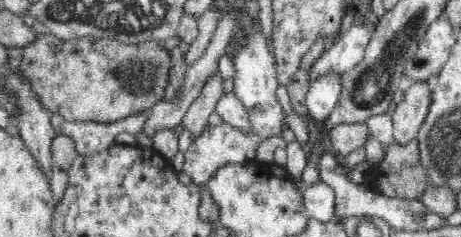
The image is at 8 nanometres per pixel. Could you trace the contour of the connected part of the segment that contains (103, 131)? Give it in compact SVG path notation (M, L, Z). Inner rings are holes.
M150 110L109 125L95 122L68 122L58 114L50 114L51 125L58 136L72 140L77 156L91 157L116 145L118 133L132 133L142 147L153 147L153 141L142 134L144 121L150 117Z

